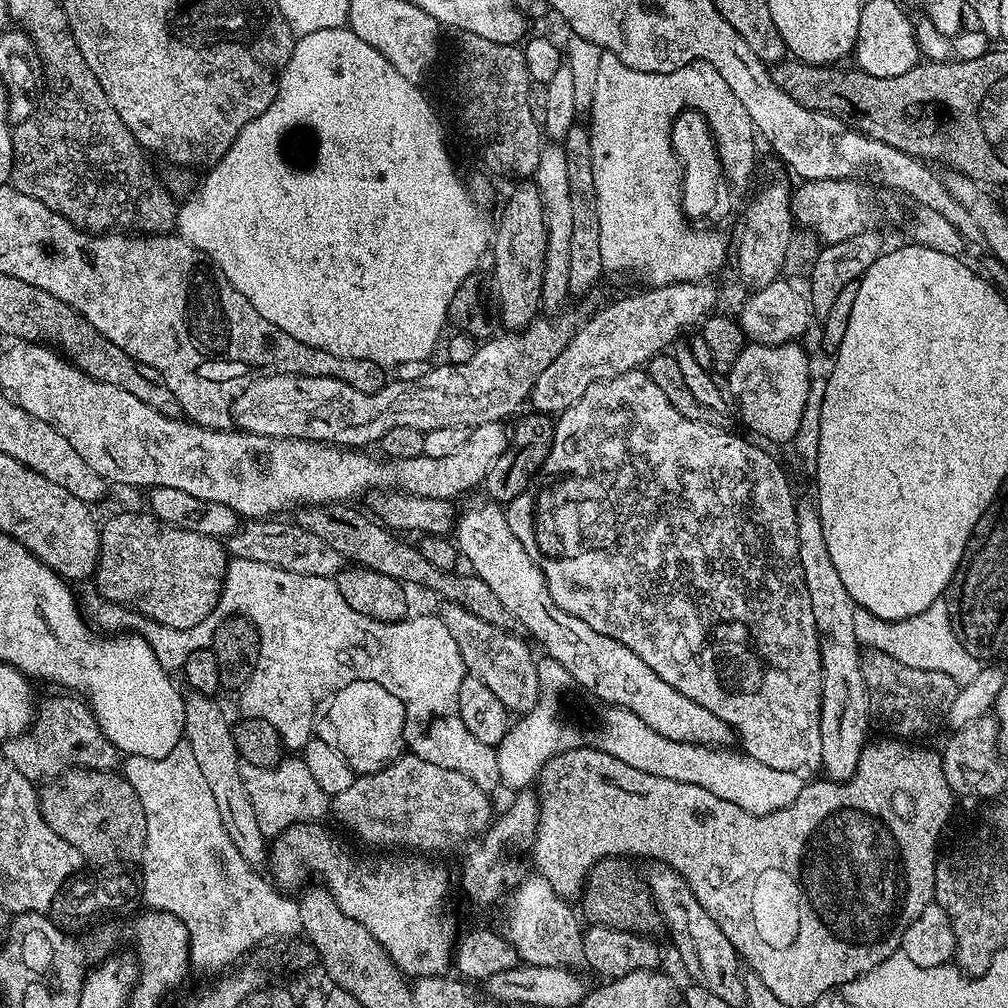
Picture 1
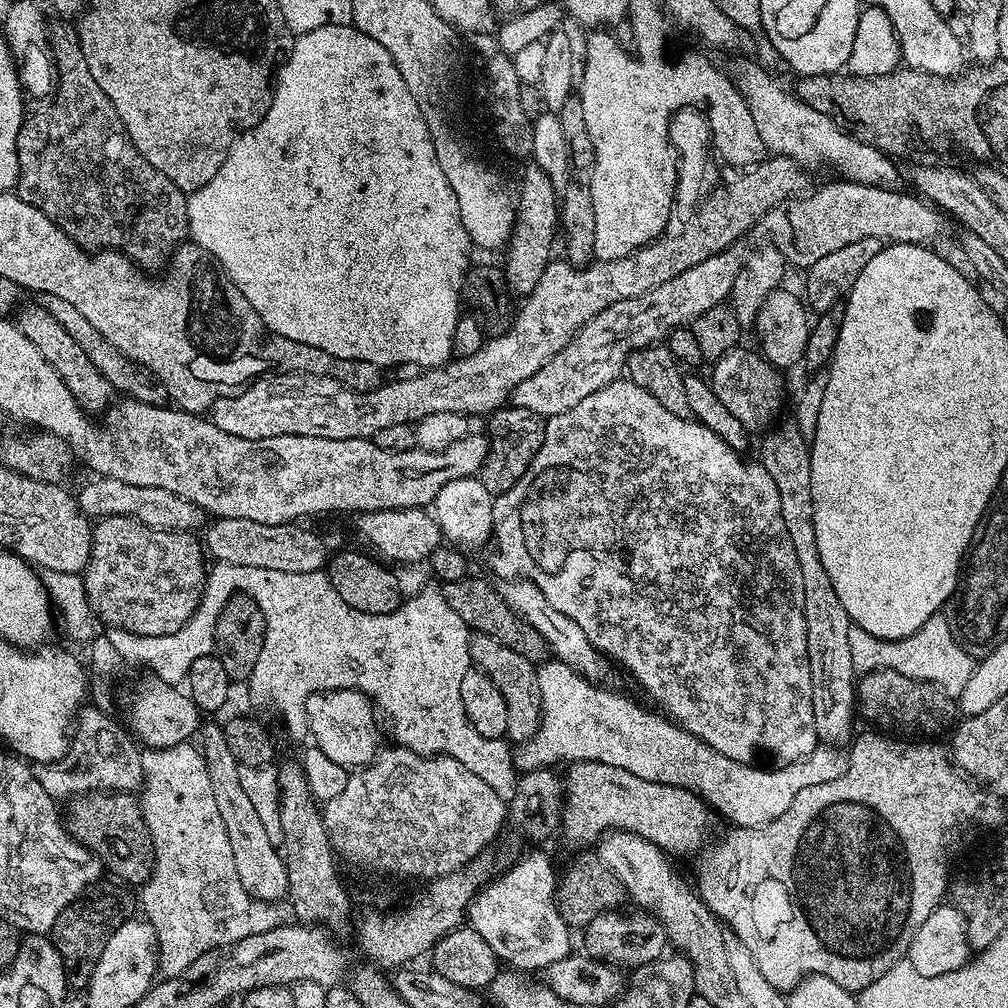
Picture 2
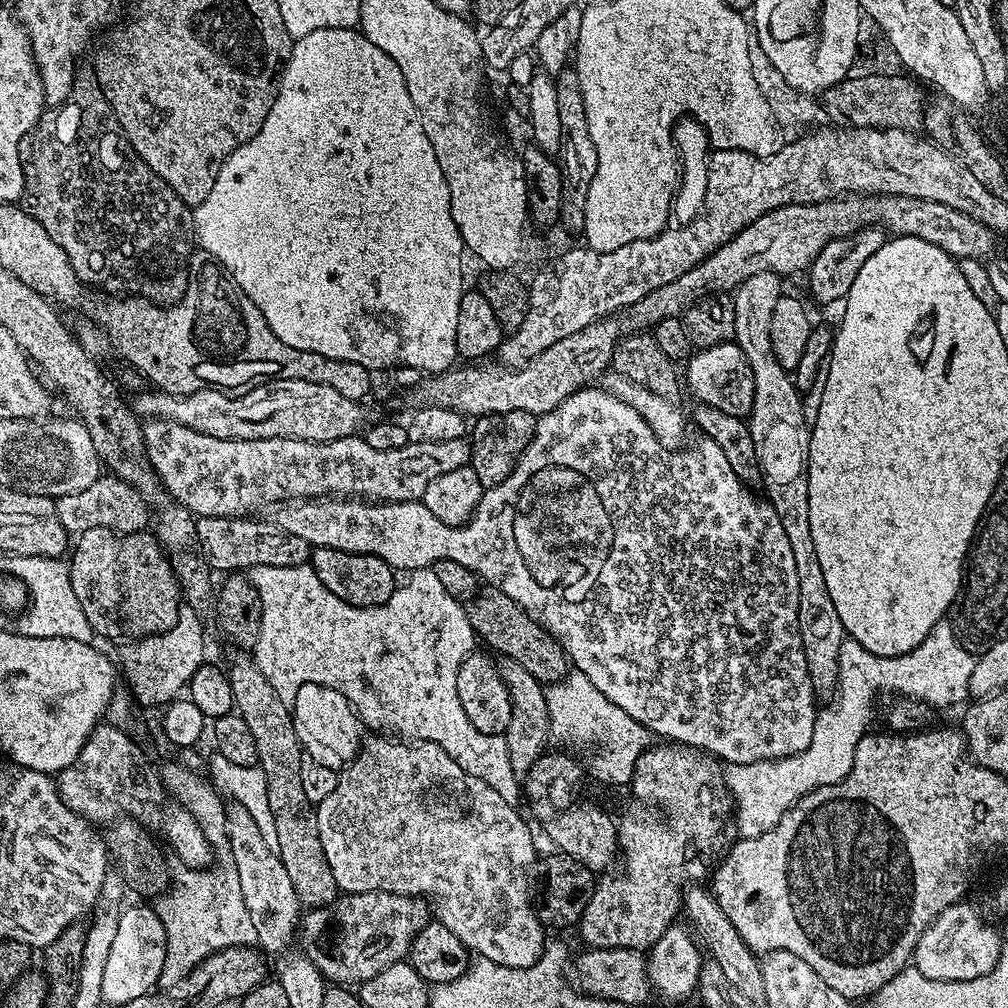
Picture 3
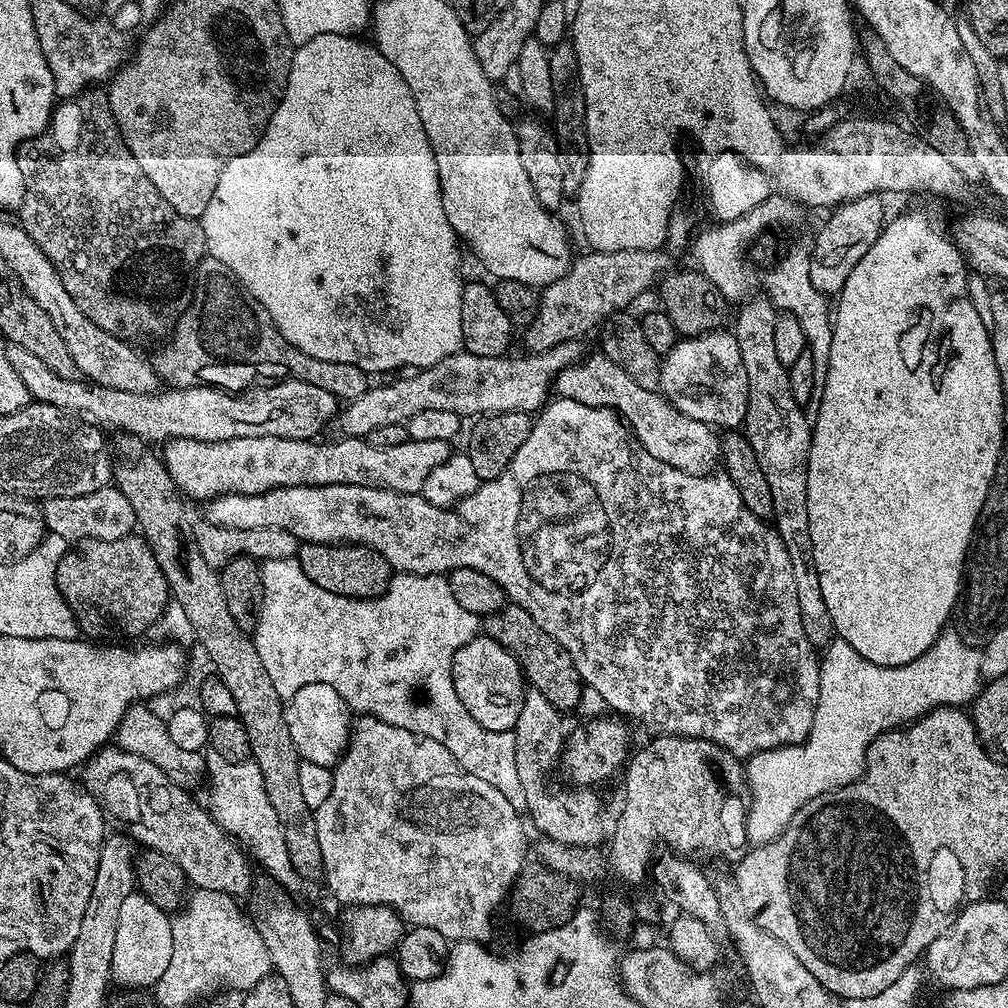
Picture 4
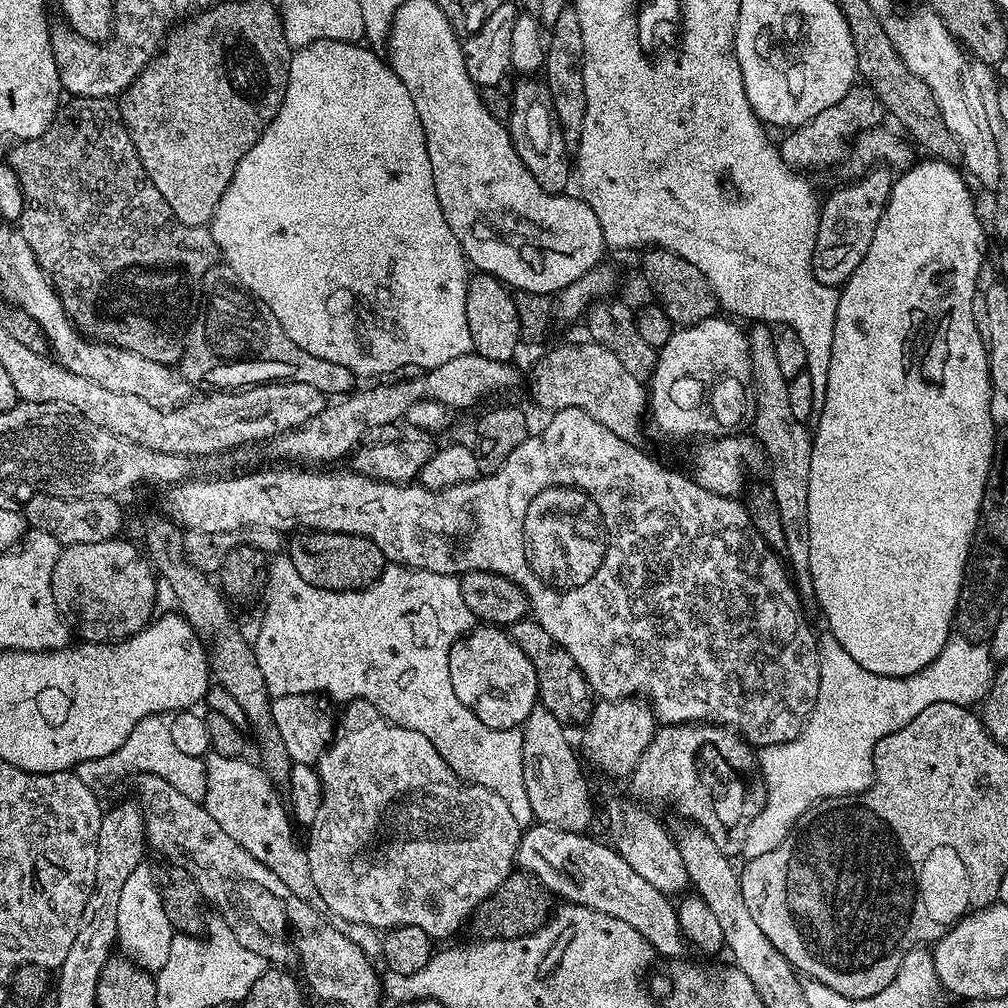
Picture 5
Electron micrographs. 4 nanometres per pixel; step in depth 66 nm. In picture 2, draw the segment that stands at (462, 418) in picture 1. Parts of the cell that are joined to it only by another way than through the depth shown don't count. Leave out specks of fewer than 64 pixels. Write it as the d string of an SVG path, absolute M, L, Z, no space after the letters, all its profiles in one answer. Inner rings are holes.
M771 155L765 164L760 164L756 172L723 173L722 179L715 185L712 192L701 203L696 214L689 220L683 221L682 228L692 232L692 236L680 236L675 226L669 227L663 236L652 241L645 248L634 250L617 260L597 260L577 266L568 263L567 259L553 259L546 266L542 278L538 278L538 286L528 296L523 297L521 306L515 313L510 330L501 336L485 339L478 354L470 354L453 358L439 368L429 368L421 371L420 376L408 376L405 380L392 380L381 383L372 392L355 392L332 376L294 376L291 374L269 374L261 376L249 383L243 390L235 394L220 397L210 409L210 419L218 426L218 430L226 430L226 434L234 434L238 438L261 440L274 438L282 434L298 434L310 438L370 438L378 430L395 424L415 425L417 420L430 414L462 414L469 418L487 417L499 408L505 407L512 399L512 393L530 374L538 374L570 338L586 326L606 306L614 306L614 302L622 302L626 298L638 298L638 294L646 294L654 286L662 286L662 282L670 282L678 274L690 270L698 262L710 258L716 252L729 247L730 240L724 236L716 236L716 232L748 232L757 227L760 217L771 208L783 205L793 194L800 194L809 187L808 176L803 167L788 156Z

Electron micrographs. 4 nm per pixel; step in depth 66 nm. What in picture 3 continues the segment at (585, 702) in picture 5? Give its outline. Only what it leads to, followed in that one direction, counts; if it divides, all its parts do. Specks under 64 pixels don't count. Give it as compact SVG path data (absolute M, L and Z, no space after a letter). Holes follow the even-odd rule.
M488 586L467 601L466 607L472 629L483 643L485 640L489 644L487 647L493 653L501 652L501 657L518 662L518 666L525 667L529 674L534 674L534 678L538 678L538 682L545 686L559 684L568 675L570 661L563 643L537 617L536 621L529 609L514 602L514 598L502 594L495 586Z

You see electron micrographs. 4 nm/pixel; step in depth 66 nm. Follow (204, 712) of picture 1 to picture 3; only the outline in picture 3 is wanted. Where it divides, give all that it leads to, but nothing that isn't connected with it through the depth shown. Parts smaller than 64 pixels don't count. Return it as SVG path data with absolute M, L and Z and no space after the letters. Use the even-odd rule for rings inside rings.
M232 802L225 807L224 813L228 823L227 855L238 874L238 886L242 886L242 902L246 902L246 910L250 910L250 922L254 922L259 947L265 953L280 952L291 942L295 932L297 935L302 920L302 905L298 894L294 894L290 874L286 874L286 866L282 866L276 849L266 846L254 818L250 818L250 810Z

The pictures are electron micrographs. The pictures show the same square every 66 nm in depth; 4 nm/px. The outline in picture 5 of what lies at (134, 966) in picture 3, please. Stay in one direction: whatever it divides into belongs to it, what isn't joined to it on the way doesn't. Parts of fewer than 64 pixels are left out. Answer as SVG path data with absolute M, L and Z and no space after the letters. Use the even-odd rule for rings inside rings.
M142 862L134 870L134 874L126 878L118 901L116 938L119 951L138 967L155 974L162 970L162 966L166 966L166 958L170 958L170 942L173 935L170 918L166 918L161 881L156 881L156 872L148 862Z

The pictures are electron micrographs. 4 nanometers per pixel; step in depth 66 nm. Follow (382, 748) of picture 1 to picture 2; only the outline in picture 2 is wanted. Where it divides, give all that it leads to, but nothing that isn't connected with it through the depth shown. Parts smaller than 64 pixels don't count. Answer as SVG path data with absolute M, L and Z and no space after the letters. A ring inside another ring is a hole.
M338 688L334 692L315 692L306 702L308 736L311 743L338 766L355 770L372 763L381 751L380 728L376 725L373 701L357 688Z

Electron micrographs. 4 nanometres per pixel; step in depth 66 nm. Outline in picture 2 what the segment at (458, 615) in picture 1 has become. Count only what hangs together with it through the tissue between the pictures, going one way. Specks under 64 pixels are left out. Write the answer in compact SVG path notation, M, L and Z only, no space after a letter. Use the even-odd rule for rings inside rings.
M473 635L470 639L470 654L473 665L485 672L494 686L502 690L502 698L506 698L506 722L508 723L507 739L523 742L535 734L542 718L542 690L538 686L537 665L531 660L522 658L522 654L510 650L502 642L489 636Z

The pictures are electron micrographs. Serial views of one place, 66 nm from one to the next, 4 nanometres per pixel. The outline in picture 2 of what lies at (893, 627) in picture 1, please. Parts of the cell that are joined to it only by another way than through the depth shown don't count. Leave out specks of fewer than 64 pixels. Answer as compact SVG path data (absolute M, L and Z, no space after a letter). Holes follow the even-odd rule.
M944 614L932 616L916 633L901 640L879 640L874 638L874 634L866 634L866 630L853 626L850 630L850 654L854 658L854 666L861 673L895 668L903 676L926 680L937 688L943 688L944 693L953 698L960 697L974 667L974 657L958 646L954 634L950 634L948 618Z

